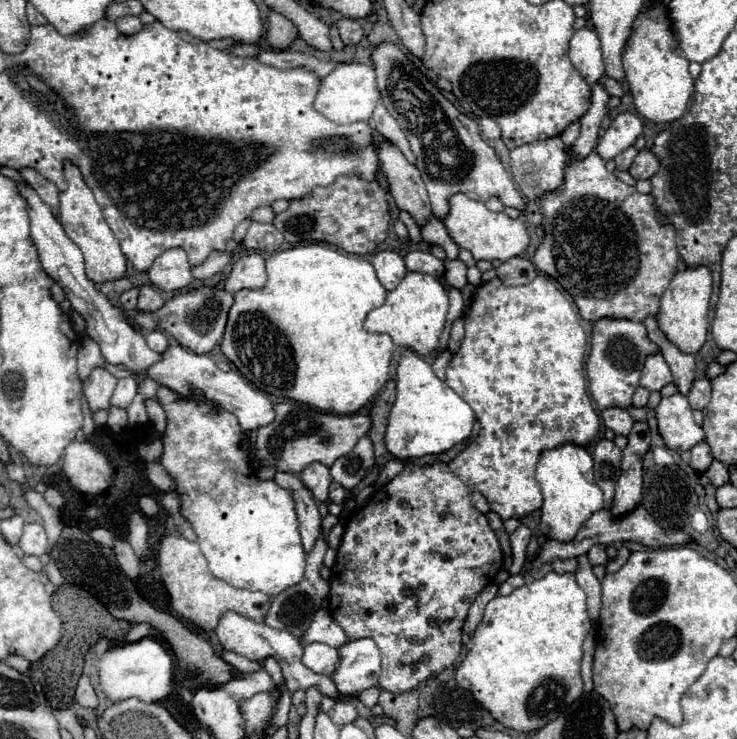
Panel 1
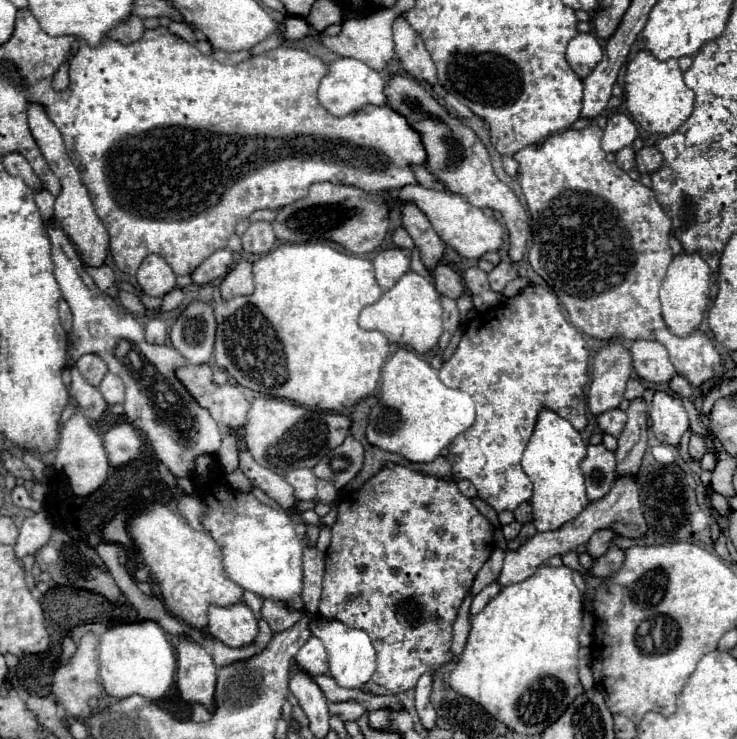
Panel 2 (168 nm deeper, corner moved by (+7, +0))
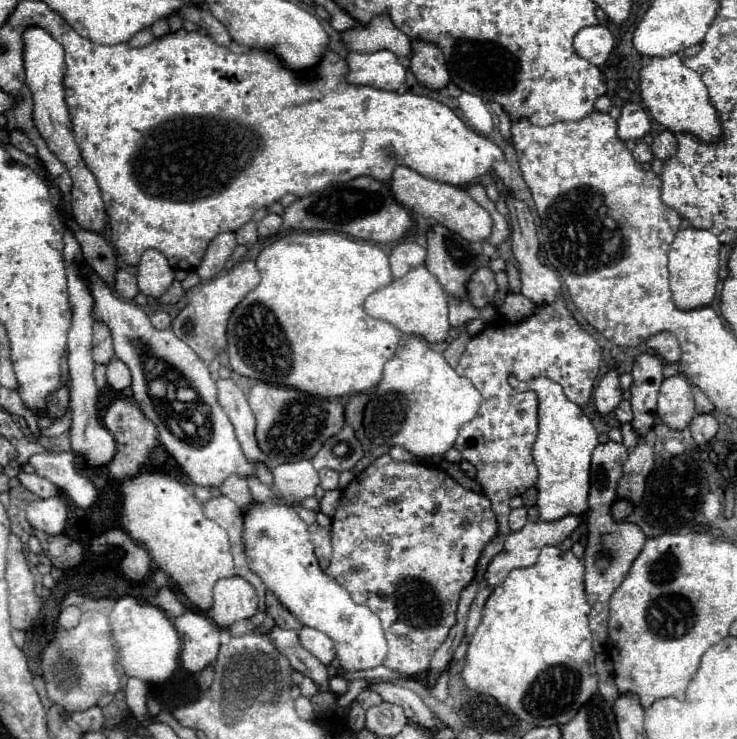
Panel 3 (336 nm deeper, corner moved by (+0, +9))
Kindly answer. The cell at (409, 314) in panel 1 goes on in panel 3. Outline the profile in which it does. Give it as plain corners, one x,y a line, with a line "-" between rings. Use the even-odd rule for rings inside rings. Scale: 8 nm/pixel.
415,267
405,277
395,279
391,285
371,293
365,301
367,315
375,319
383,319
395,325
399,331
409,335
419,335
429,343
441,343
449,335
449,319
447,319
447,293
439,285
439,281
427,271
427,267

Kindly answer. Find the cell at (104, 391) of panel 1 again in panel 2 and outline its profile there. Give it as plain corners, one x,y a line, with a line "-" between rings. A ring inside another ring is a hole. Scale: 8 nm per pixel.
86,354
76,362
76,368
80,370
80,374
84,376
84,380
88,380
94,388
100,386
100,380
106,376
108,368
104,364
102,358
94,356
94,354

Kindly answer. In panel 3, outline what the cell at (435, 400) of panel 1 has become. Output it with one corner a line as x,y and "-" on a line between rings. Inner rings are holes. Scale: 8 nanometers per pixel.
399,331
399,335
401,339
393,353
393,359
389,359
383,365
381,383
377,385
377,395
369,393
369,401
365,405
365,415
363,415
365,435
375,445
399,445
417,457
445,455
452,447
456,448
455,442
461,425
465,425
477,415
481,395
469,379
457,375
455,367
451,367
445,361
443,353
449,347
449,343
432,344
419,335
409,335
403,331

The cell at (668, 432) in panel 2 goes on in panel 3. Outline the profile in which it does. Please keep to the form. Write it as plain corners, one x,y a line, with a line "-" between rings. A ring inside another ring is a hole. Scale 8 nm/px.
683,375
667,377
659,389
659,419
671,429
685,429
695,415
691,385

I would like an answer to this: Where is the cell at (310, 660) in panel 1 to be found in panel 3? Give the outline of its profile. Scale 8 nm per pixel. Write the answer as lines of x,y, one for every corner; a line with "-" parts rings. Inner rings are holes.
303,627
303,629
299,631
299,641
301,641
301,645
303,645
309,653
313,653
323,665
329,665
329,663
335,659
333,641
331,641
325,633
321,633
321,631
317,631
317,629
311,629
311,627

